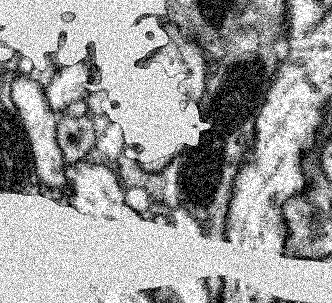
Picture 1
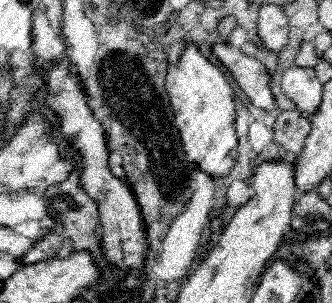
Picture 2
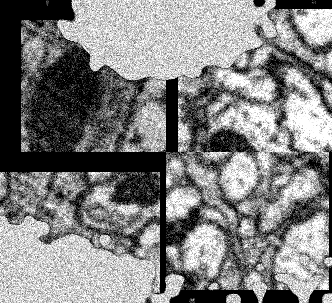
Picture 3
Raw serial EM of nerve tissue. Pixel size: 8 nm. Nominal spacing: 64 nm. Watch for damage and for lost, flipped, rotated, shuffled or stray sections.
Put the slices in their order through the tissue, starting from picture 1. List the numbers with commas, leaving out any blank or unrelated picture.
1, 2, 3

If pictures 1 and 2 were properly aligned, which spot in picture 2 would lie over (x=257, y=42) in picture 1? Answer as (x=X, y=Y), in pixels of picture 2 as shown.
(x=105, y=40)

